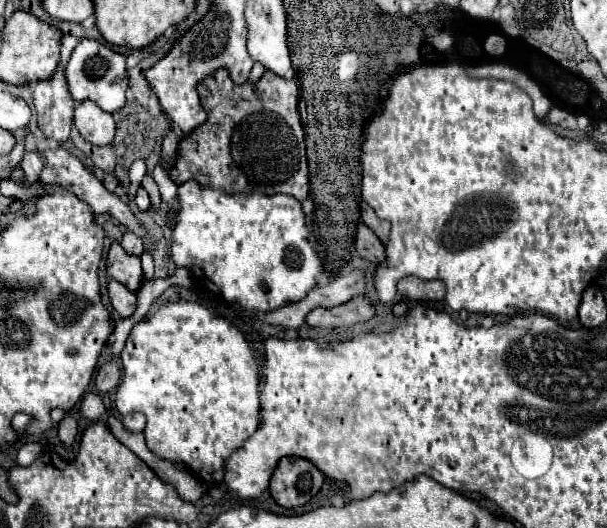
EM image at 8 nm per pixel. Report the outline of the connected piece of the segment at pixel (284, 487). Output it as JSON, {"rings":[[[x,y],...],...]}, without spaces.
{"rings":[[[285,457],[279,461],[271,477],[271,495],[283,507],[305,505],[323,485],[325,475],[301,457]]]}

